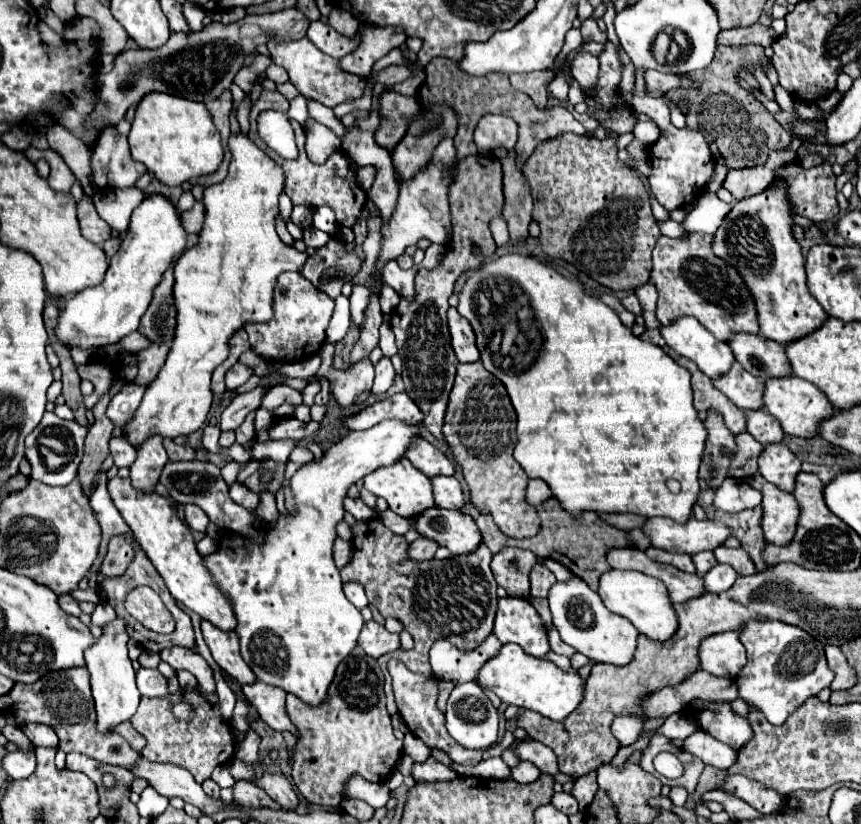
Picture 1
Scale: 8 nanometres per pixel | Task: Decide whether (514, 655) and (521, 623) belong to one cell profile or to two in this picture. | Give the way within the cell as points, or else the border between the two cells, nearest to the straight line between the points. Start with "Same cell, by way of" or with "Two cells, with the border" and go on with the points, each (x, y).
Two cells, with the border (503, 645), (509, 643), (518, 644), (518, 646), (521, 646), (524, 649), (524, 652), (527, 652), (530, 656), (534, 656), (534, 658), (545, 659)

